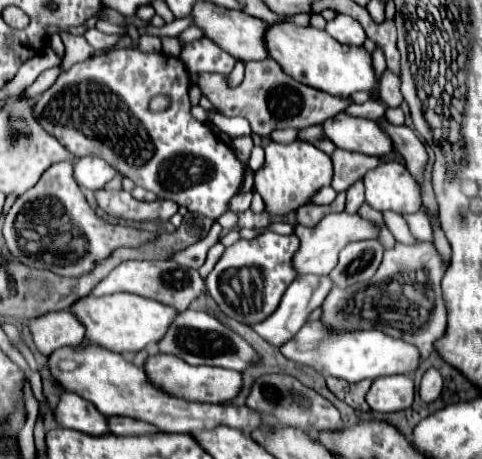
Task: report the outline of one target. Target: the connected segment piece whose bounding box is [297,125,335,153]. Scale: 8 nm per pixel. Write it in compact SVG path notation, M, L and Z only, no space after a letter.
M313 125L313 127L307 127L307 129L299 131L297 139L307 141L307 143L313 143L317 149L321 149L325 153L333 153L333 149L335 149L335 145L323 135L323 127L321 125Z

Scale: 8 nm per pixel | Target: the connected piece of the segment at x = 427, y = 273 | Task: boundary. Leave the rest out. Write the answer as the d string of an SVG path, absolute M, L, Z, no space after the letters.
M419 241L415 245L399 243L387 249L377 273L361 285L349 289L333 287L323 301L321 317L333 329L377 329L391 337L403 339L421 351L421 359L433 353L433 343L445 335L447 309L441 293L441 279L449 263L437 253L433 243Z

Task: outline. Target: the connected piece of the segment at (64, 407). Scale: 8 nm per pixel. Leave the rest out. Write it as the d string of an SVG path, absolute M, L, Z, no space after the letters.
M65 391L55 409L55 419L61 427L75 429L87 435L105 435L109 433L107 417L95 409L93 403L81 399L75 393Z

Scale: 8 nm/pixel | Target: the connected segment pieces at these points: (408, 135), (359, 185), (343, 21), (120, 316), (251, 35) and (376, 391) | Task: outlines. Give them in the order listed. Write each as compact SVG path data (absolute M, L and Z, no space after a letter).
M379 119L377 121L383 131L391 137L393 141L393 149L397 153L403 155L405 159L405 165L407 169L413 173L413 177L421 183L421 175L423 175L423 167L427 163L427 151L425 151L425 145L423 141L415 135L415 131L411 131L407 125L391 125L389 121L385 119Z
M355 181L347 189L347 205L345 205L345 211L347 213L357 213L357 209L361 207L363 201L365 201L365 197L363 197L363 181Z
M337 15L333 21L327 23L325 29L333 39L337 39L343 45L353 45L353 47L361 47L367 39L361 23L349 15Z
M113 293L105 297L87 295L81 301L77 301L71 307L71 311L77 313L77 319L85 325L85 339L115 353L137 353L145 349L149 343L161 341L173 317L177 315L173 307L133 293Z
M197 1L197 5L193 5L193 9L191 9L191 19L193 19L193 25L199 27L207 39L213 39L215 45L219 45L221 49L225 49L227 53L231 53L233 57L237 57L241 61L261 61L261 59L269 57L265 43L263 43L267 25L265 25L265 21L261 21L257 17L251 17L243 11L217 7L209 1Z
M391 375L373 381L367 393L367 403L373 411L391 413L411 407L413 397L413 379L409 375Z

